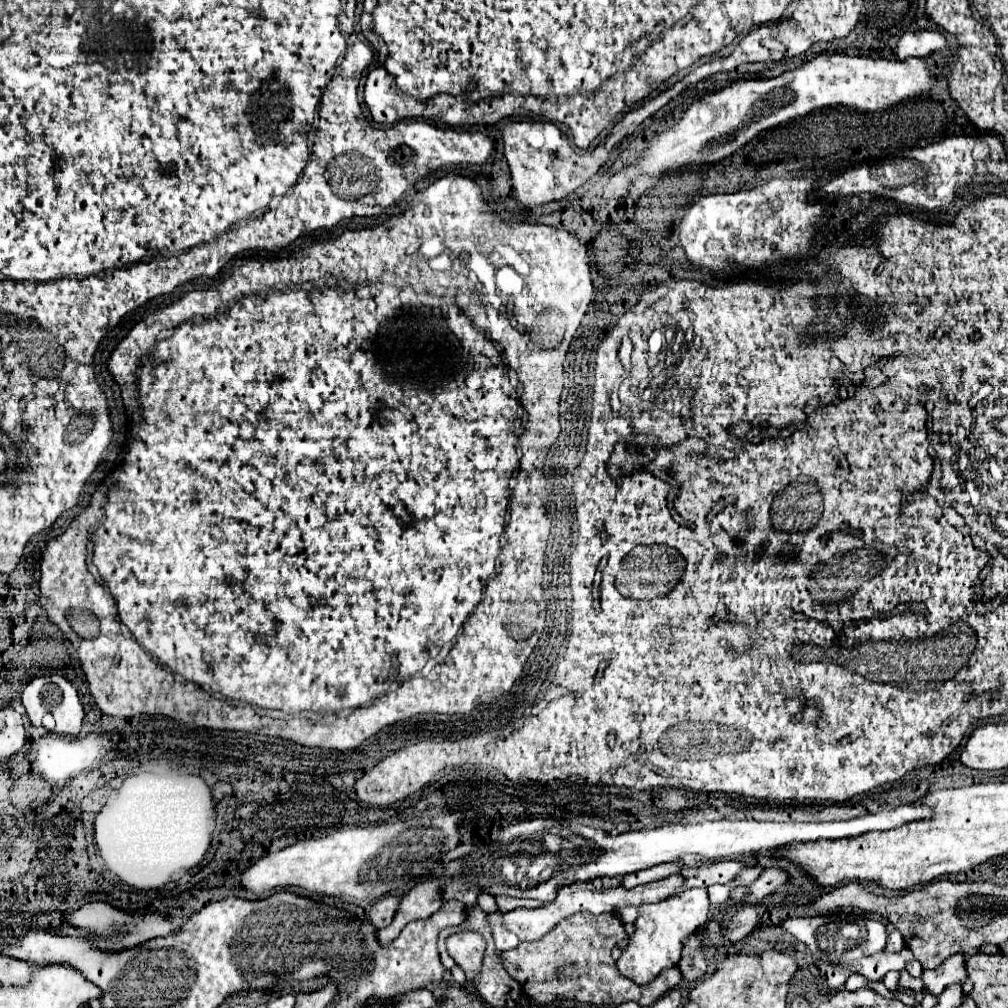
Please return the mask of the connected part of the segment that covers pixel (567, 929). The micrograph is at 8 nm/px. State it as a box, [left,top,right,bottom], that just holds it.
[500,912,668,1006]

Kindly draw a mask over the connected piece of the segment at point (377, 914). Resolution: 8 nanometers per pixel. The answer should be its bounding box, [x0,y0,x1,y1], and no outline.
[366,894,400,928]

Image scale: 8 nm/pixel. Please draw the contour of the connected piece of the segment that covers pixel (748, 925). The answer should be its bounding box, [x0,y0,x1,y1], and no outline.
[726,906,758,942]

